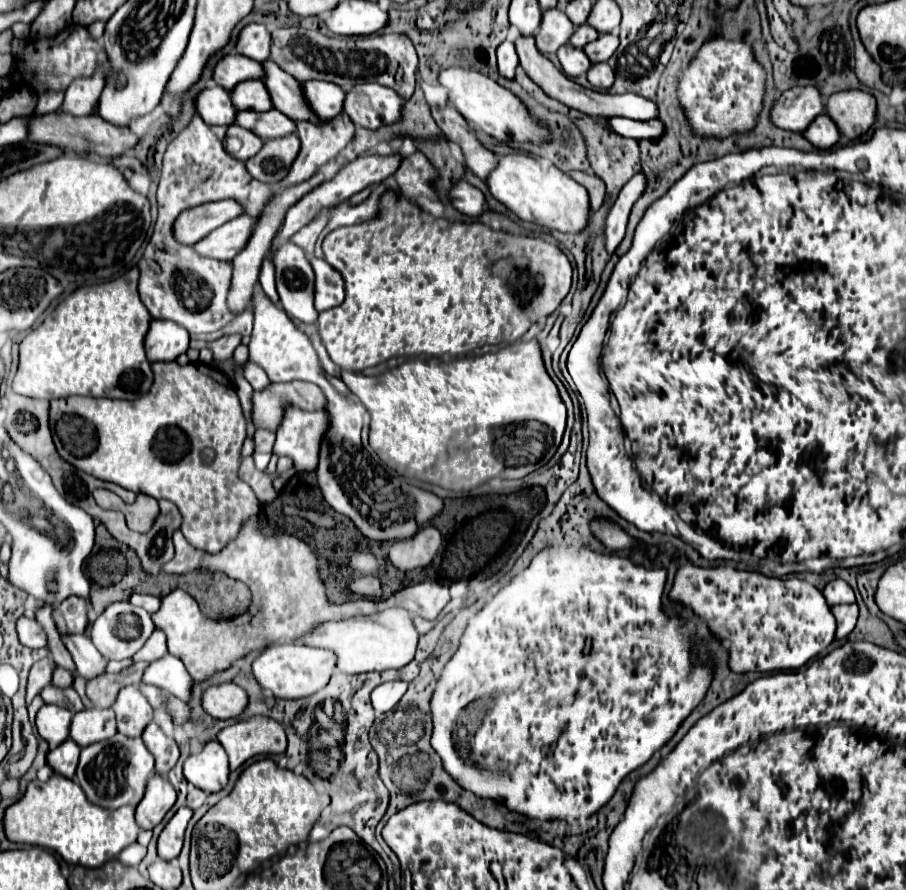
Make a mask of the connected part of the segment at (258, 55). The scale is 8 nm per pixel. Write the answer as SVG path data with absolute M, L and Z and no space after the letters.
M248 24L238 38L236 50L242 56L248 56L256 62L266 62L270 58L270 32L264 24Z

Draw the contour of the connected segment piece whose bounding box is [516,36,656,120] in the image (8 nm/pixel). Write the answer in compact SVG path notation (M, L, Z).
M518 38L516 40L516 52L520 56L520 66L524 68L524 72L554 100L566 104L568 108L580 110L588 116L602 116L602 118L612 118L612 116L624 116L624 118L632 118L632 120L652 120L656 118L656 104L652 104L652 100L646 100L642 96L636 94L622 94L622 96L614 96L608 92L596 92L596 90L588 90L582 88L580 84L576 84L574 80L570 80L568 76L564 76L548 58L544 58L538 48L534 46L534 38Z

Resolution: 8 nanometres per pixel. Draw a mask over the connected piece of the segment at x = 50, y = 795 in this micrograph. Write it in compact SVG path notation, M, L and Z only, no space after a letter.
M54 774L48 782L34 780L28 784L24 796L6 810L4 832L12 842L50 848L68 864L98 868L136 842L140 826L134 812L134 806L104 810L92 804L76 782Z

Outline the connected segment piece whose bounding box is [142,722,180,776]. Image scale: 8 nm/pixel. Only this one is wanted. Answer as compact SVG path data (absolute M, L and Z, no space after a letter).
M150 722L146 726L146 730L142 732L142 740L156 760L156 772L166 776L180 756L176 742L170 740L154 722Z

